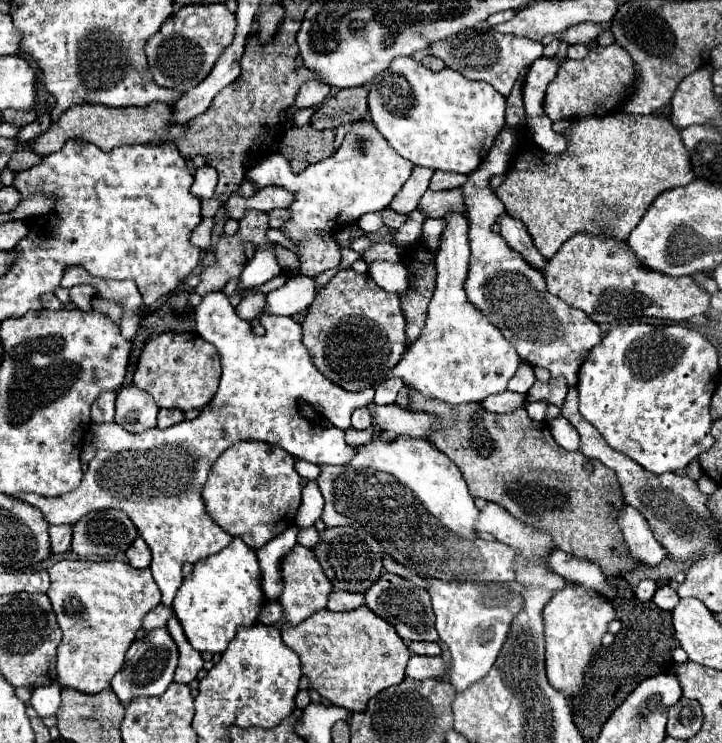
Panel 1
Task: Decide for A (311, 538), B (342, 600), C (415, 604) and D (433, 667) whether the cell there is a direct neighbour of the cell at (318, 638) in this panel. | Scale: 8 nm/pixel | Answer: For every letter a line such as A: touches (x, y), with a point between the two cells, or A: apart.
A: apart
B: touches (344, 610)
C: touches (386, 621)
D: touches (406, 665)

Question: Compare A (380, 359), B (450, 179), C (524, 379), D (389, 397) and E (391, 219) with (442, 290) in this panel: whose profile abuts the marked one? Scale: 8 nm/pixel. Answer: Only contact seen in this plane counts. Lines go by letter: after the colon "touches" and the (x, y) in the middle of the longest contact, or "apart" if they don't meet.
A: touches (396, 364)
B: apart
C: touches (513, 375)
D: touches (398, 377)
E: apart

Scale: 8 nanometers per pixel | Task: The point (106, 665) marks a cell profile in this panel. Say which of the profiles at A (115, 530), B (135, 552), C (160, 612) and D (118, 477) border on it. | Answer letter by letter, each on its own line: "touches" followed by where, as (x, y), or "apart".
A: touches (93, 557)
B: touches (136, 568)
C: touches (148, 612)
D: touches (156, 583)

